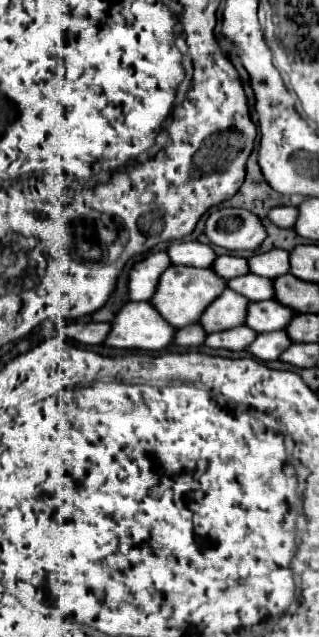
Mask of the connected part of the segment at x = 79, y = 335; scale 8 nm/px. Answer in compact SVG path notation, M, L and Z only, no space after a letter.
M71 322L71 336L67 338L83 342L83 344L101 344L109 334L109 324L95 322Z

